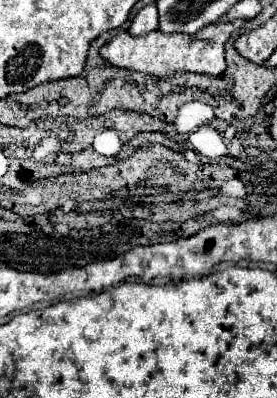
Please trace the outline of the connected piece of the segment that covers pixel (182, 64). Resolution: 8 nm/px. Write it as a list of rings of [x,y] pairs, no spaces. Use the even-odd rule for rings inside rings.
[[[229,21],[229,23],[211,23],[199,29],[195,35],[185,33],[163,33],[163,31],[151,31],[141,37],[129,35],[129,31],[121,31],[117,37],[113,37],[109,43],[101,47],[101,57],[117,67],[127,67],[133,71],[149,73],[149,75],[169,75],[177,71],[193,71],[193,73],[209,73],[209,75],[221,75],[225,71],[225,43],[229,35],[241,27],[241,21]]]

